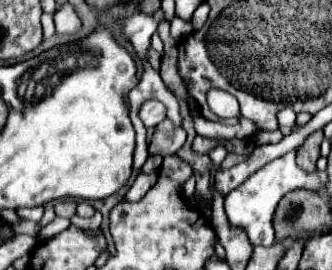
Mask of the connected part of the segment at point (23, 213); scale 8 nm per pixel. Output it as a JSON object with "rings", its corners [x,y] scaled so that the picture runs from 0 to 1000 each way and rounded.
{"rings":[[[96,767],[96,774],[54,774],[48,781],[60,811],[84,811],[84,819],[120,819],[133,796],[133,767]]]}

